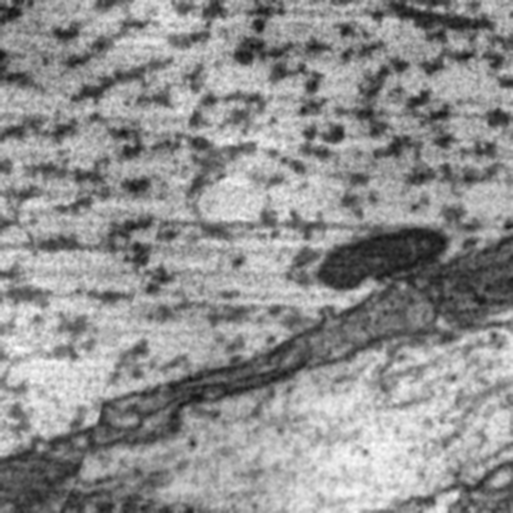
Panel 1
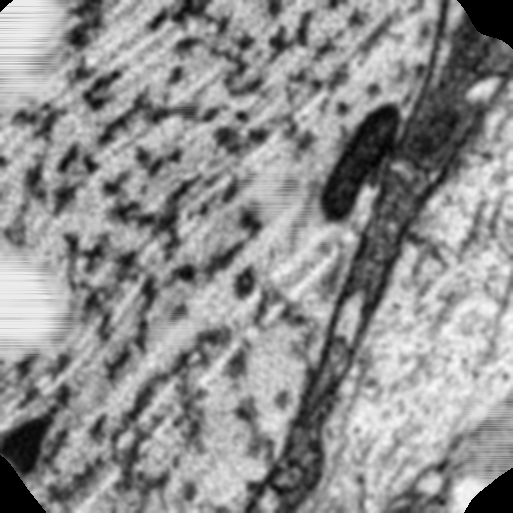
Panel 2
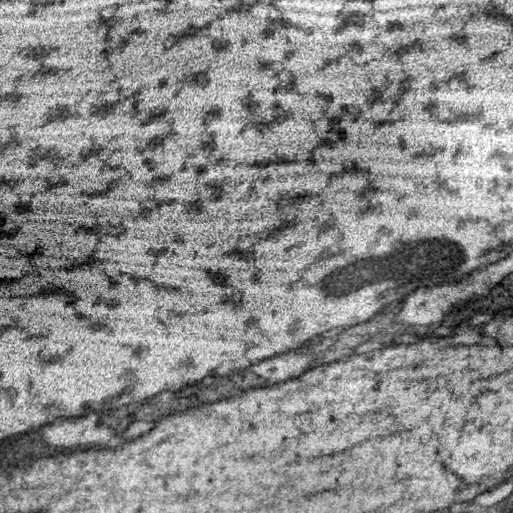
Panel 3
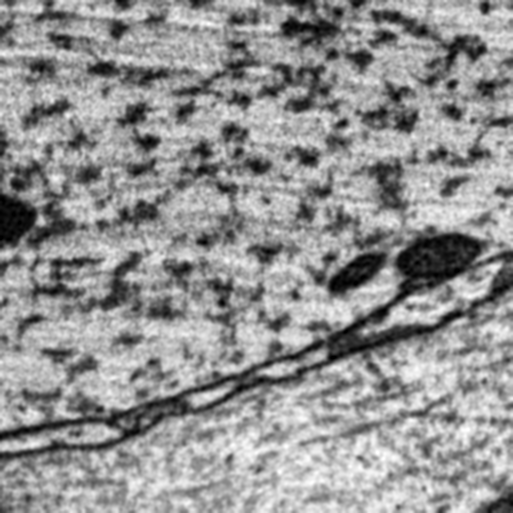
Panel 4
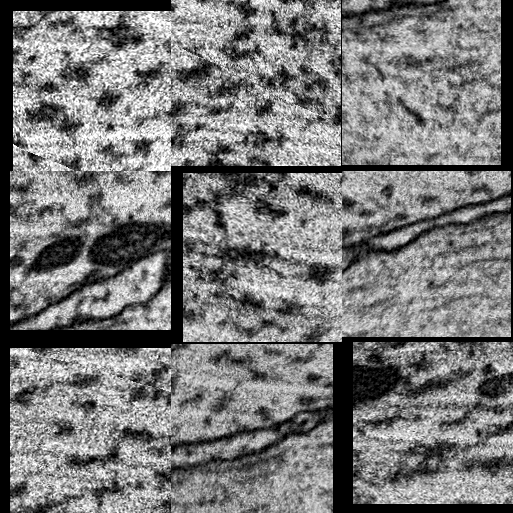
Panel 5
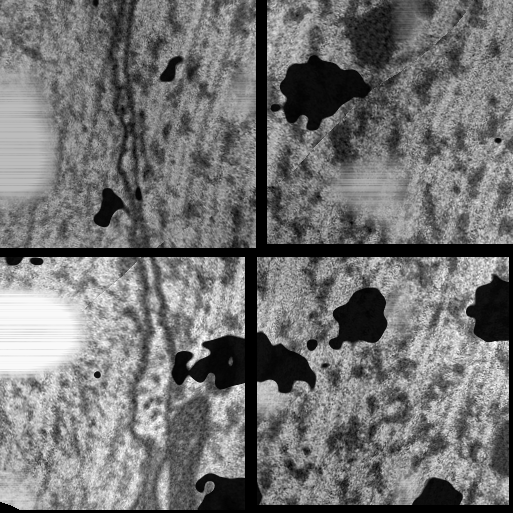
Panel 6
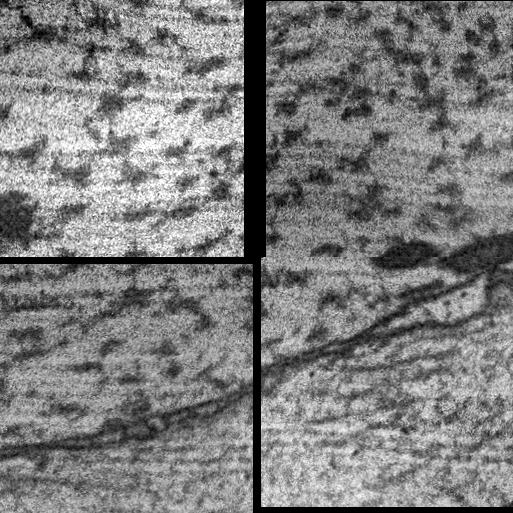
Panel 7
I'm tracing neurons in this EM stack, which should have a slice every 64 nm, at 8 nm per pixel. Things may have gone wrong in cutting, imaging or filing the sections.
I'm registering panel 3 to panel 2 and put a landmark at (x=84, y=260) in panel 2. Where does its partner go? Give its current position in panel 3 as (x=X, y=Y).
(x=129, y=140)

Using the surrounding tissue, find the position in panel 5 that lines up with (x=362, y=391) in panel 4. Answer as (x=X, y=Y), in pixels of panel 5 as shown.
(x=352, y=62)

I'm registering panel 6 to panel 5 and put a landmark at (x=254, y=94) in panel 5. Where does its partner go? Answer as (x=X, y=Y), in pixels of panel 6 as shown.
(x=413, y=281)

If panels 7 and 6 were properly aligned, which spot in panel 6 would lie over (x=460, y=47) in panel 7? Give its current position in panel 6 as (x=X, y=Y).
(x=392, y=480)

